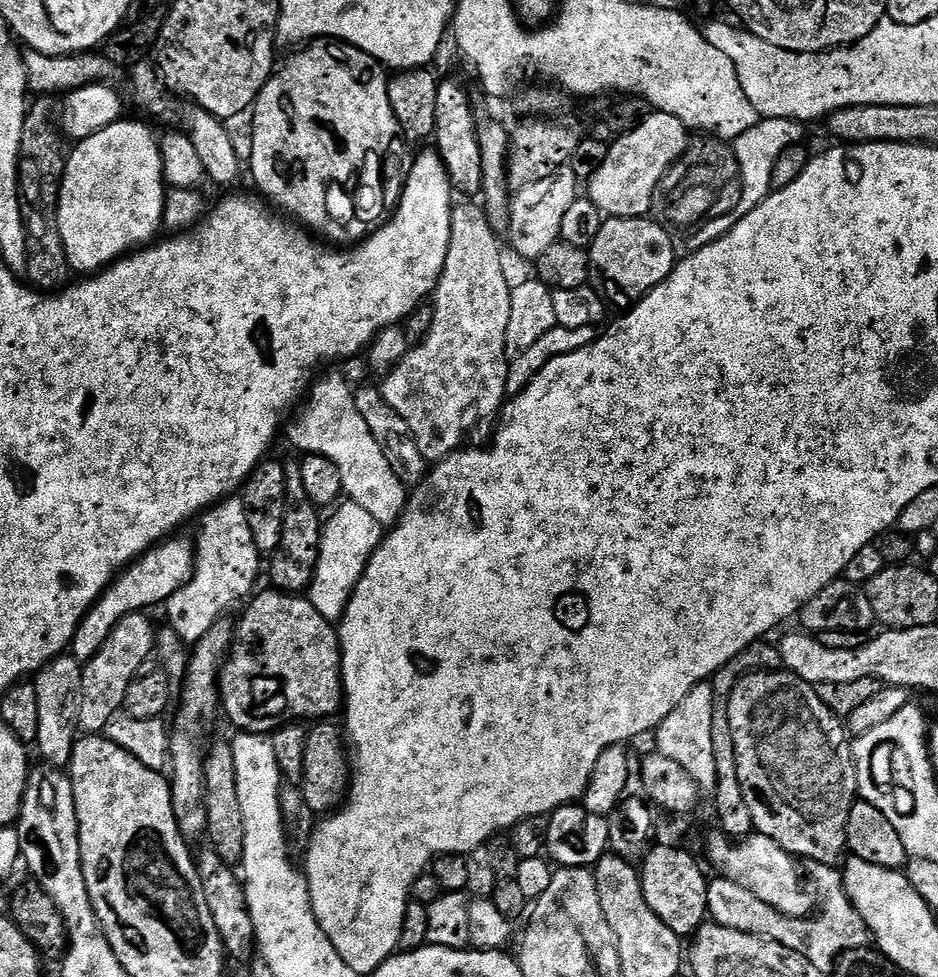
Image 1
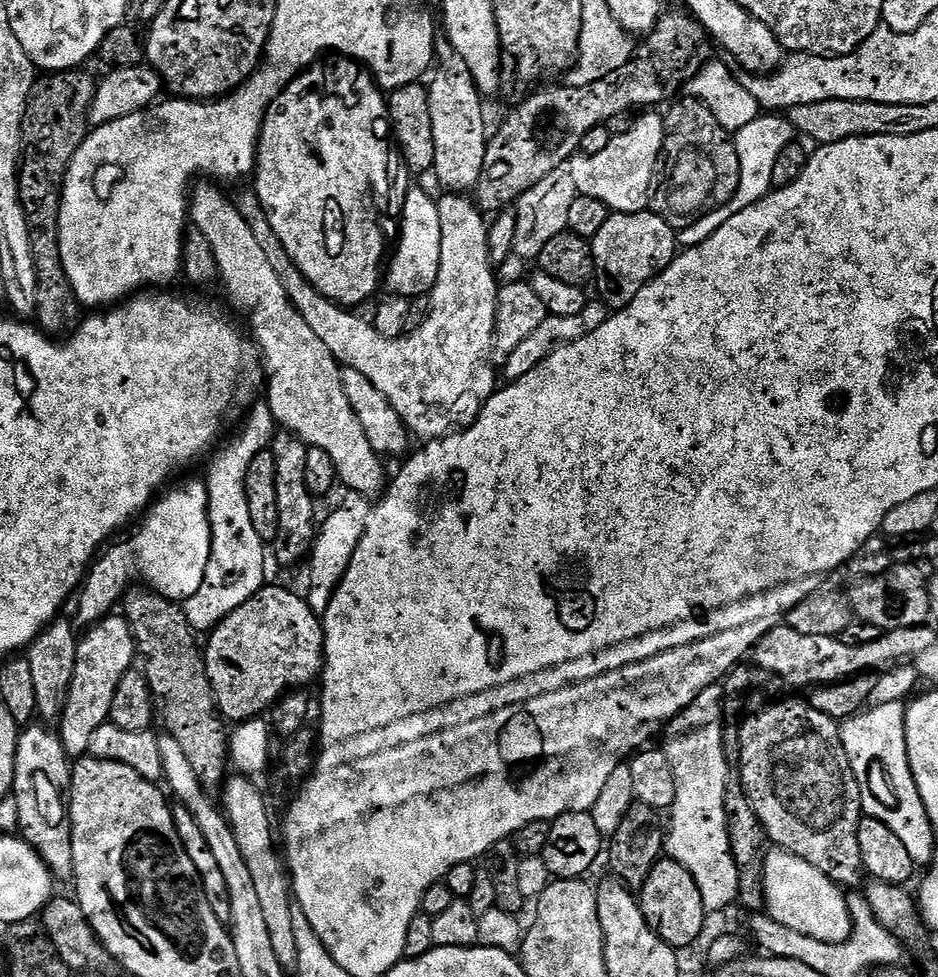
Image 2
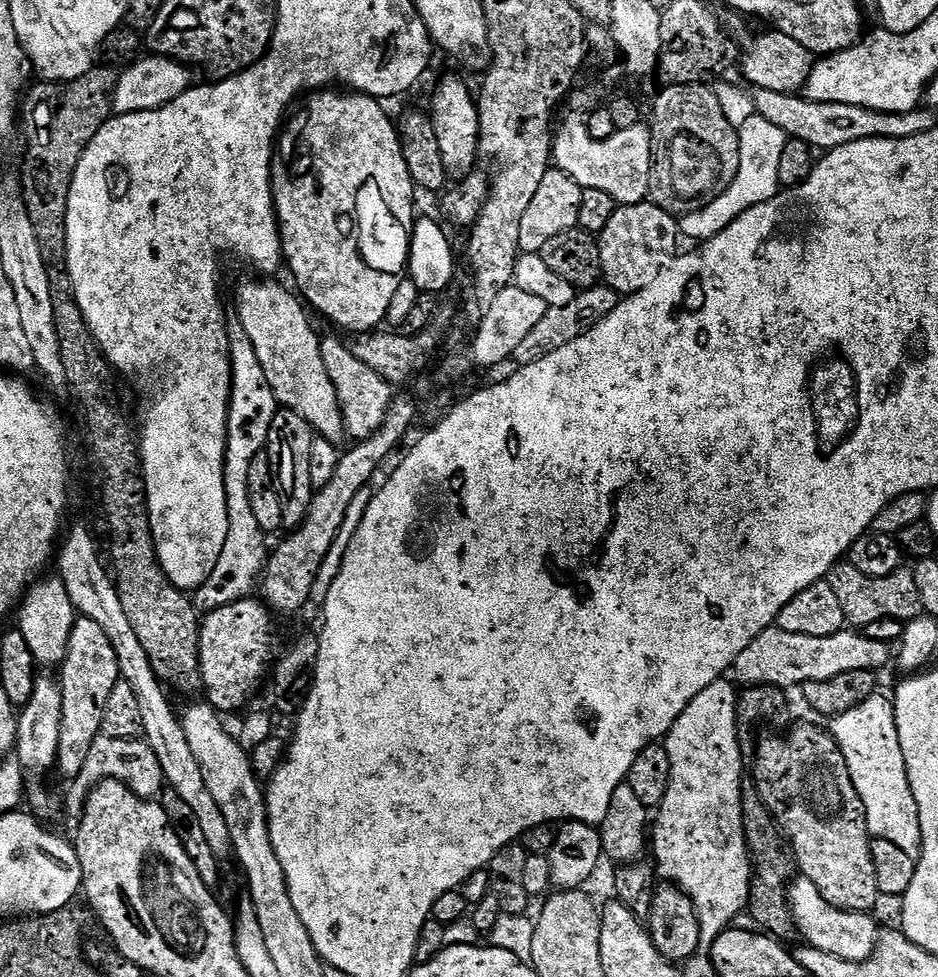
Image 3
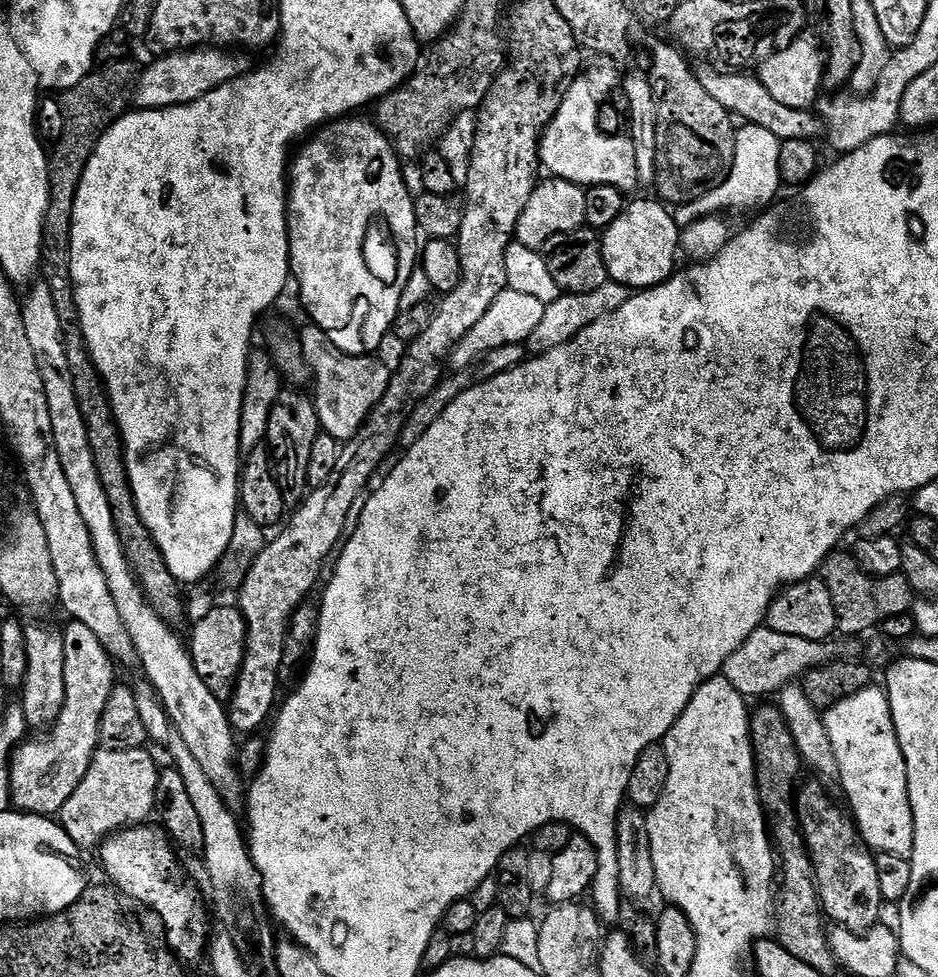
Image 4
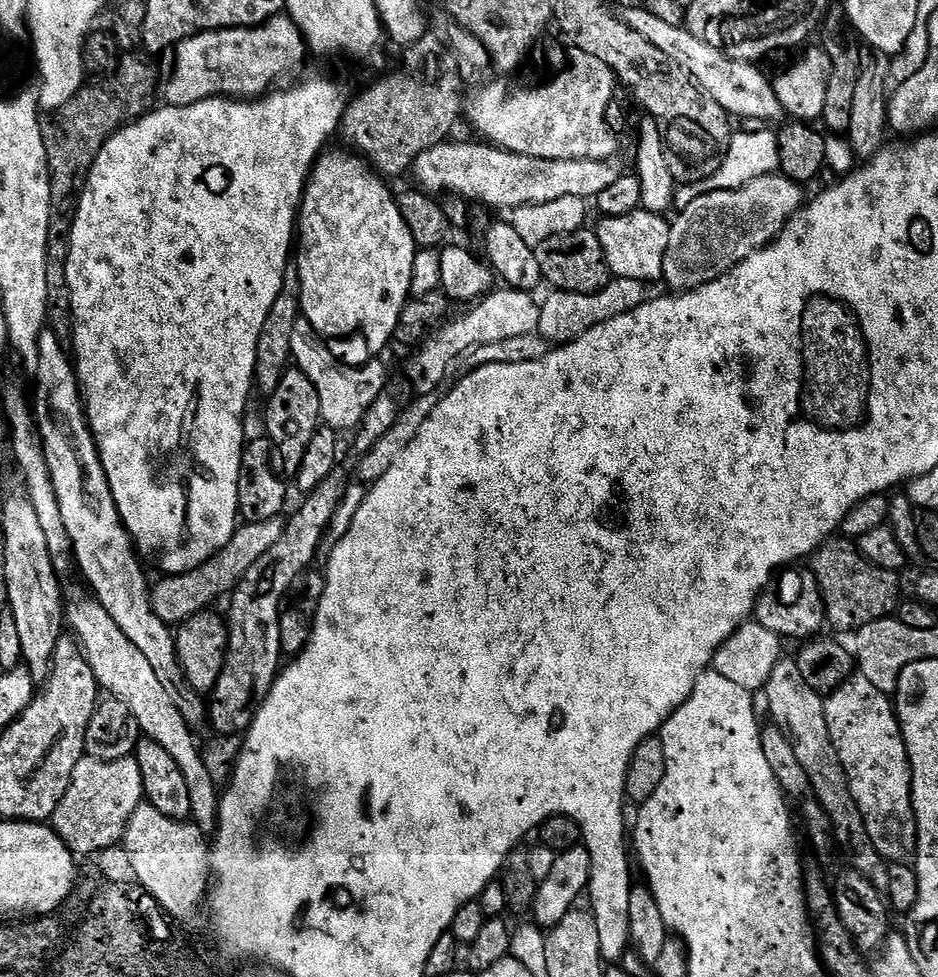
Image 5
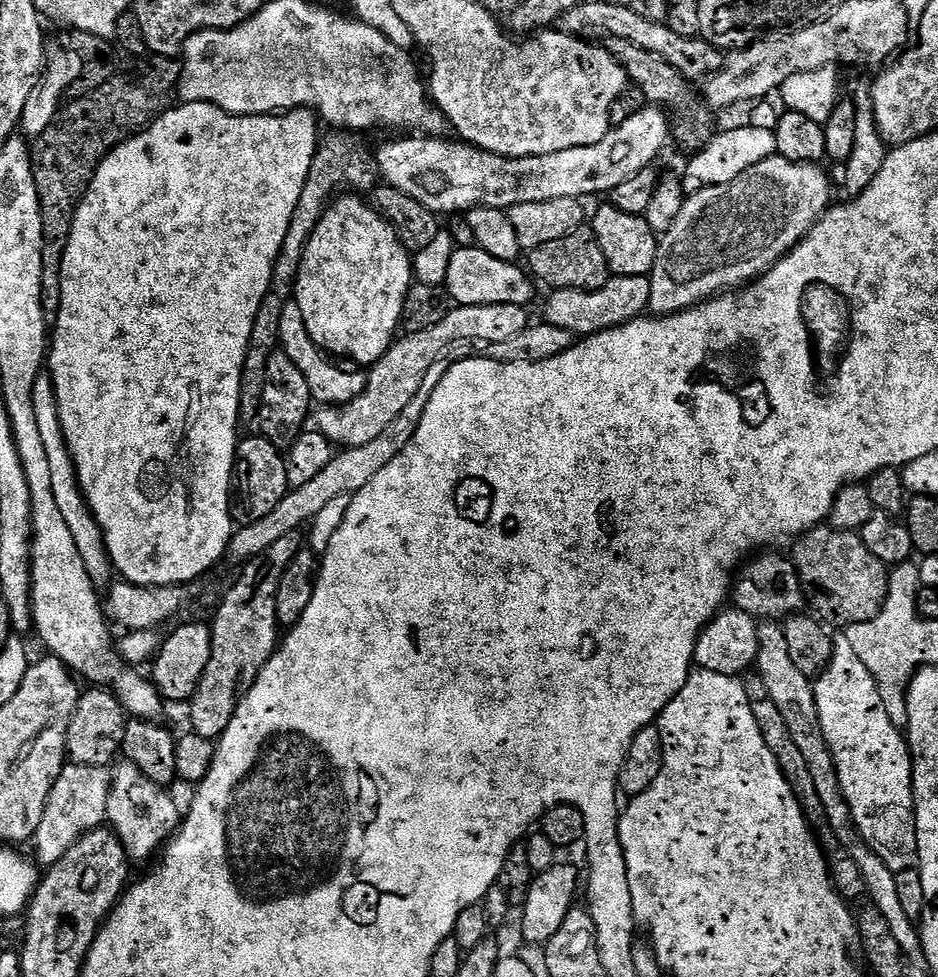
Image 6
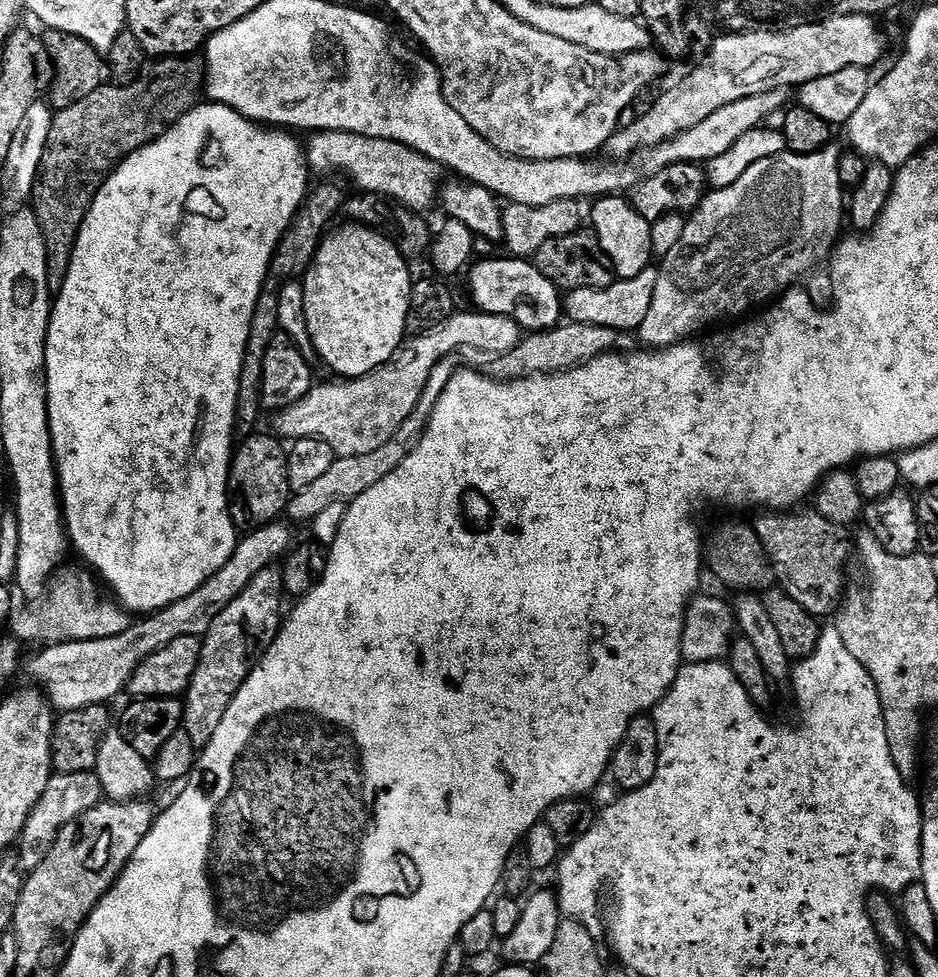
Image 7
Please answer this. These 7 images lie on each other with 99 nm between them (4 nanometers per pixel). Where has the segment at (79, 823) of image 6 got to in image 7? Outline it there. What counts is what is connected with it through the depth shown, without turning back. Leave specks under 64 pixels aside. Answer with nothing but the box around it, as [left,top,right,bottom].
[18,771,101,870]

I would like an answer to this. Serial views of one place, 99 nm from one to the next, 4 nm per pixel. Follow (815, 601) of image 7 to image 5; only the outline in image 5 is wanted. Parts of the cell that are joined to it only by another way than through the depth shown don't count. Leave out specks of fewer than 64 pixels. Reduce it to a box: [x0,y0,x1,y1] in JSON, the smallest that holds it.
[810,538,901,633]

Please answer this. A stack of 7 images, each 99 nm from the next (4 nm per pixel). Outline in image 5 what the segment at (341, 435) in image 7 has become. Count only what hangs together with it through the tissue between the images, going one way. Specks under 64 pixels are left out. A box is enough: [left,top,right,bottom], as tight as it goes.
[408,287,540,396]

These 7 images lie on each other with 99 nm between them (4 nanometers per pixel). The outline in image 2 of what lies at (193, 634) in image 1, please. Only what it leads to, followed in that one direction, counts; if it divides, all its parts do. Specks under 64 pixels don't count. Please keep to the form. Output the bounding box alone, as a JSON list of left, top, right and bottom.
[182,403,278,634]

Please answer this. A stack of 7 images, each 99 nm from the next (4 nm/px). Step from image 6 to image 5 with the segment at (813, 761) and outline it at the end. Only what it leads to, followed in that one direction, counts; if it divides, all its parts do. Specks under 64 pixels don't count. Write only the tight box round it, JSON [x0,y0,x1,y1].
[762,658,888,889]

